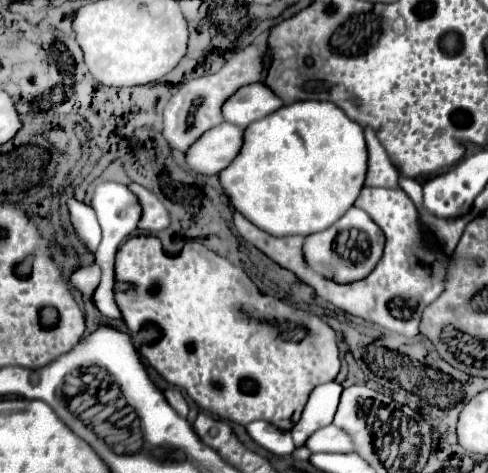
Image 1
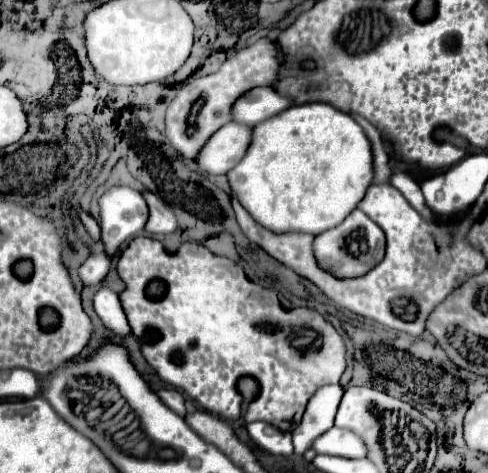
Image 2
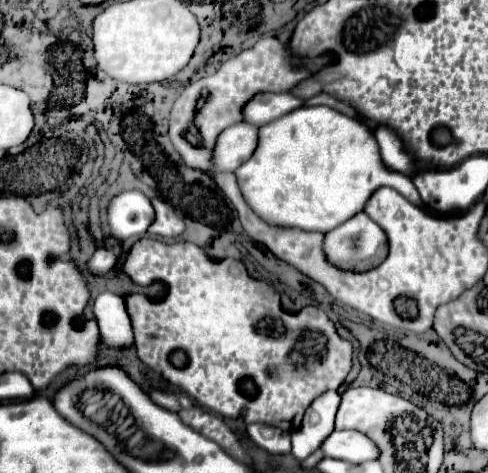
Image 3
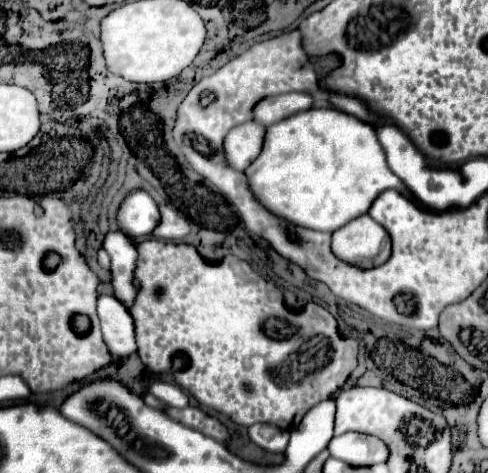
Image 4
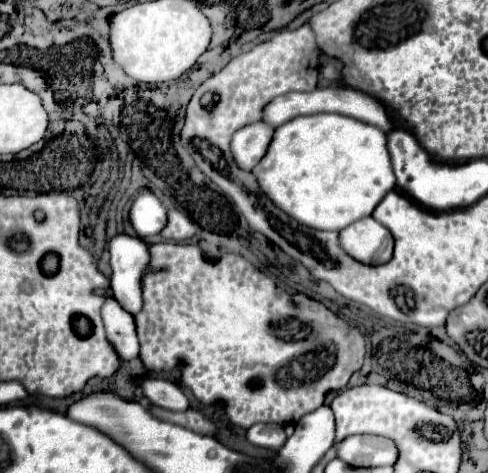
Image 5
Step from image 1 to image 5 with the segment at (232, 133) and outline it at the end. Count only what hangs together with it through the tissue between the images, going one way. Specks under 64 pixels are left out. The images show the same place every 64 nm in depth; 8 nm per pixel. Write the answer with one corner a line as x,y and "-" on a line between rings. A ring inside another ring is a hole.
256,122
240,128
232,136
232,154
240,168
252,170
268,150
268,144
272,140
274,126
266,122

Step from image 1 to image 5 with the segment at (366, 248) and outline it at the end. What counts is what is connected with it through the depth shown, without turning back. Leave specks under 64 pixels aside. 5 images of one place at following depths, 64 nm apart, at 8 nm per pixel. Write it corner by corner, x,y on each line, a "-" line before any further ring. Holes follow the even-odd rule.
368,216
344,228
340,244
352,258
364,264
384,264
392,258
394,238
386,226

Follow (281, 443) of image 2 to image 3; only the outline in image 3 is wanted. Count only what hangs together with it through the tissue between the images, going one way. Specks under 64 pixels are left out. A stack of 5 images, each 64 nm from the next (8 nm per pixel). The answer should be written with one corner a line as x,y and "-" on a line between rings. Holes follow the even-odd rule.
250,424
248,436
254,444
268,450
270,454
290,454
290,432
272,428
268,424

